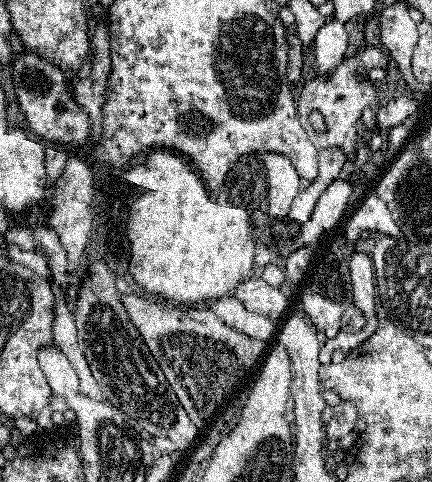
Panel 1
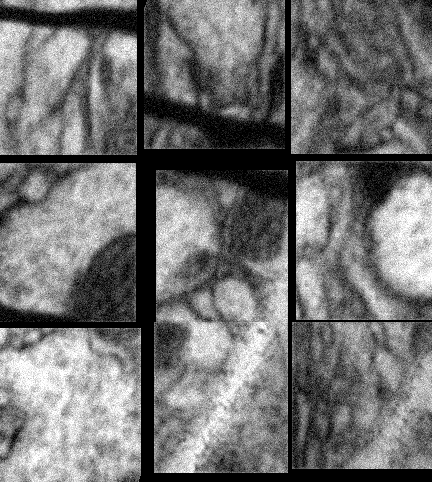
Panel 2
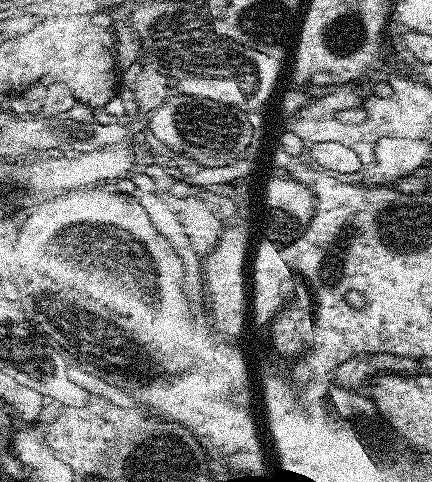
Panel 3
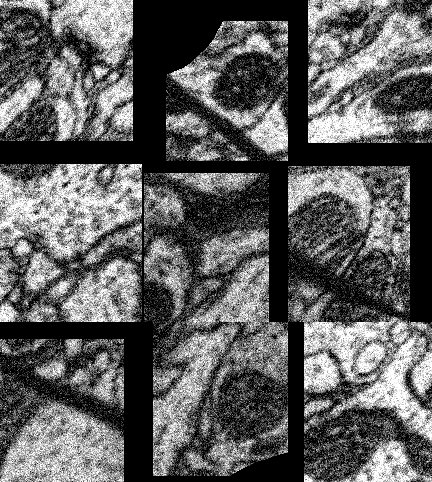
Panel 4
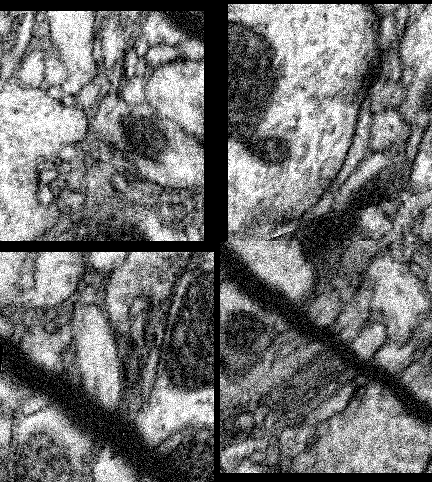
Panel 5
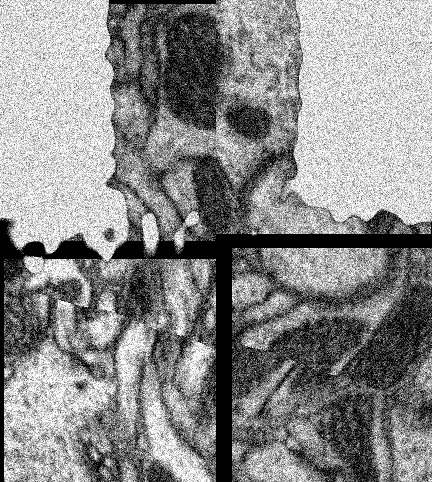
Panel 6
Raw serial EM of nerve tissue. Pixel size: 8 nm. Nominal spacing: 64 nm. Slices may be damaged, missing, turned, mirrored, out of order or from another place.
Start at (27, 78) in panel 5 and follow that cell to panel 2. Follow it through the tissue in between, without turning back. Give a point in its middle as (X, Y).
(74, 142)

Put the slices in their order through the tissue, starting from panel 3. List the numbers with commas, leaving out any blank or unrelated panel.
3, 4, 1, 6, 2, 5

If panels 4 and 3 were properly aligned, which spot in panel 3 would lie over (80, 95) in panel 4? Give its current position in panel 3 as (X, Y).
(141, 115)

